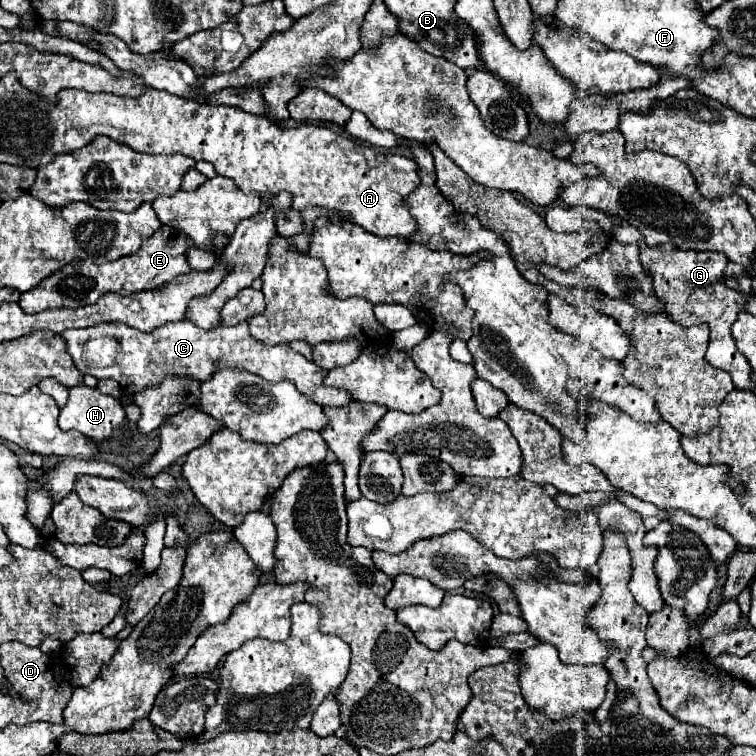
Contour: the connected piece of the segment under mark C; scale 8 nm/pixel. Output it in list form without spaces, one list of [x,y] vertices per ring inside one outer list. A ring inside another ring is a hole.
[[[188,320],[168,322],[152,332],[140,332],[128,328],[126,324],[106,322],[82,330],[68,330],[62,334],[68,344],[68,352],[82,374],[92,374],[96,378],[112,378],[120,384],[124,394],[136,394],[146,388],[162,384],[166,374],[194,378],[200,384],[210,380],[214,372],[222,368],[238,368],[262,376],[268,382],[290,380],[296,388],[320,406],[346,406],[352,398],[344,390],[336,390],[324,384],[326,370],[318,368],[312,360],[296,354],[288,344],[266,346],[254,340],[248,332],[248,324],[238,326],[218,326],[212,330],[202,330]]]

